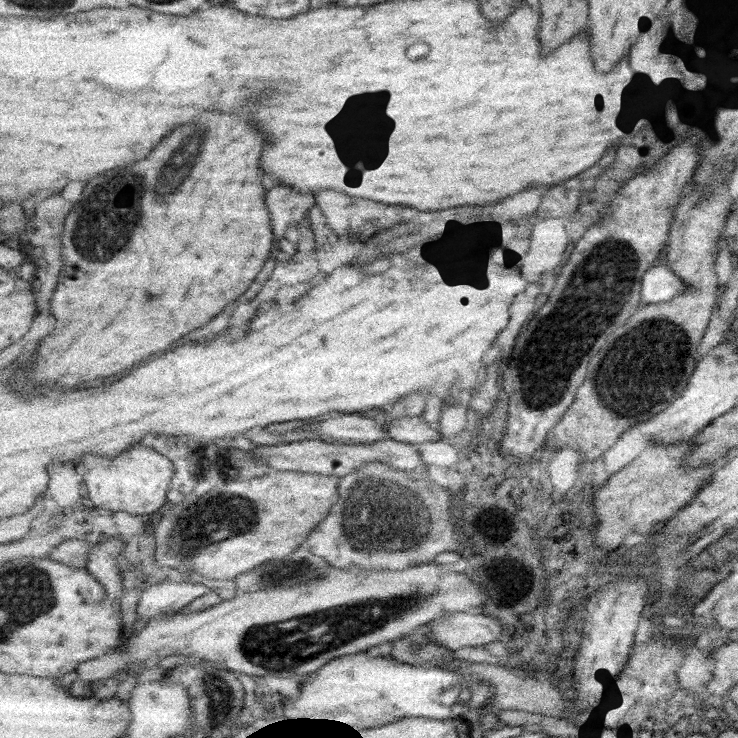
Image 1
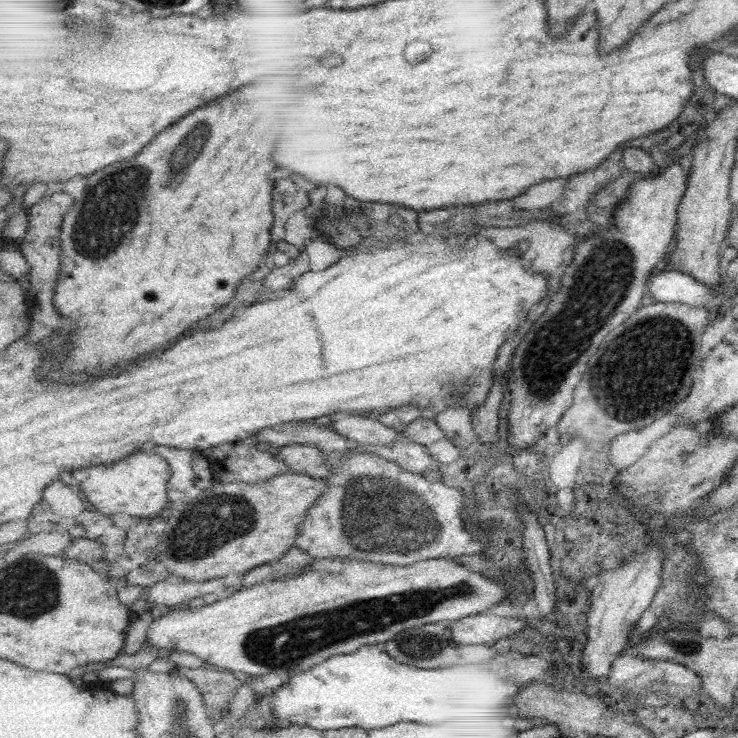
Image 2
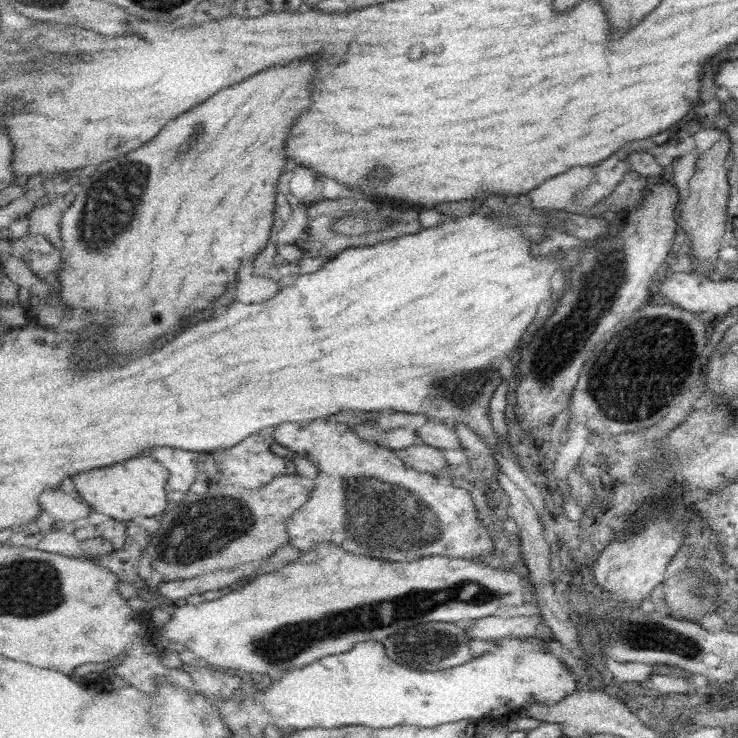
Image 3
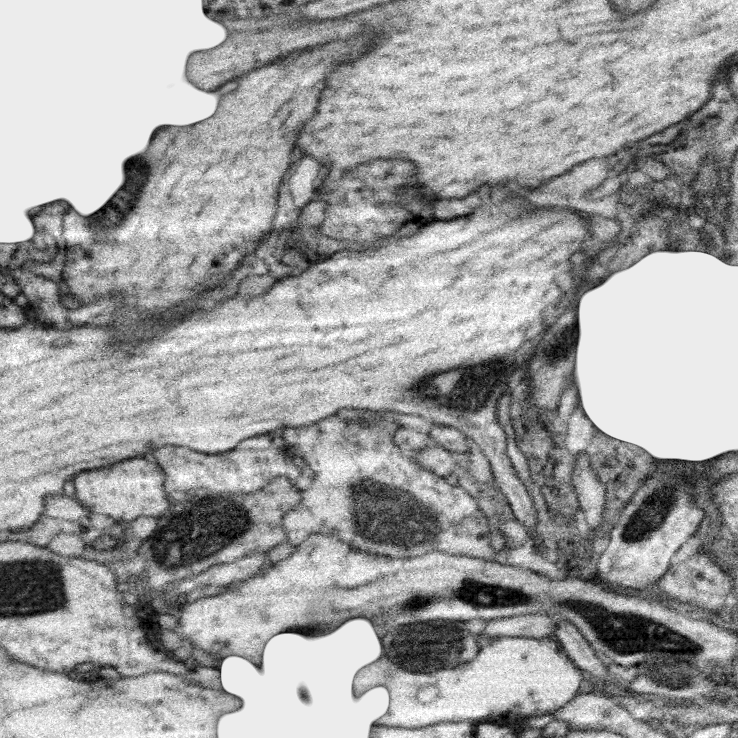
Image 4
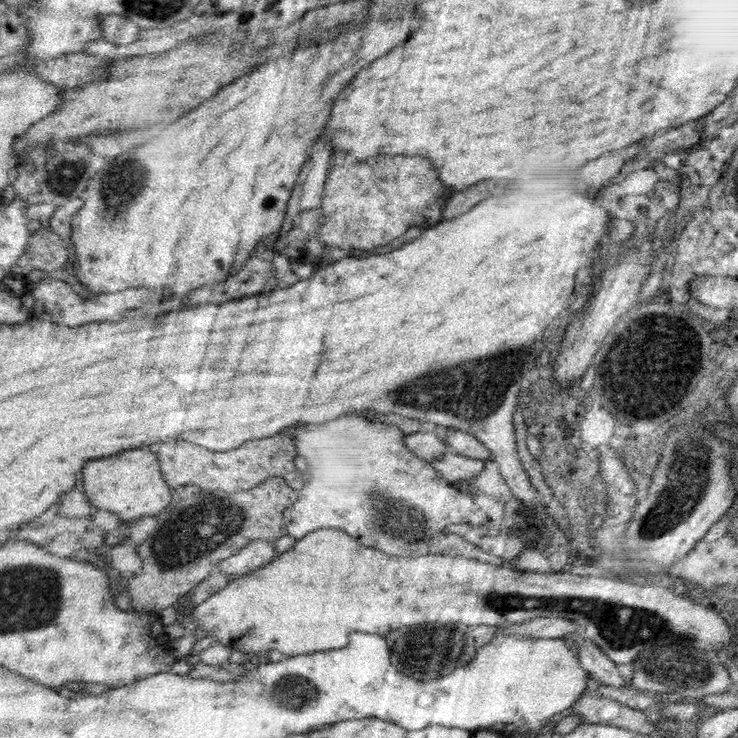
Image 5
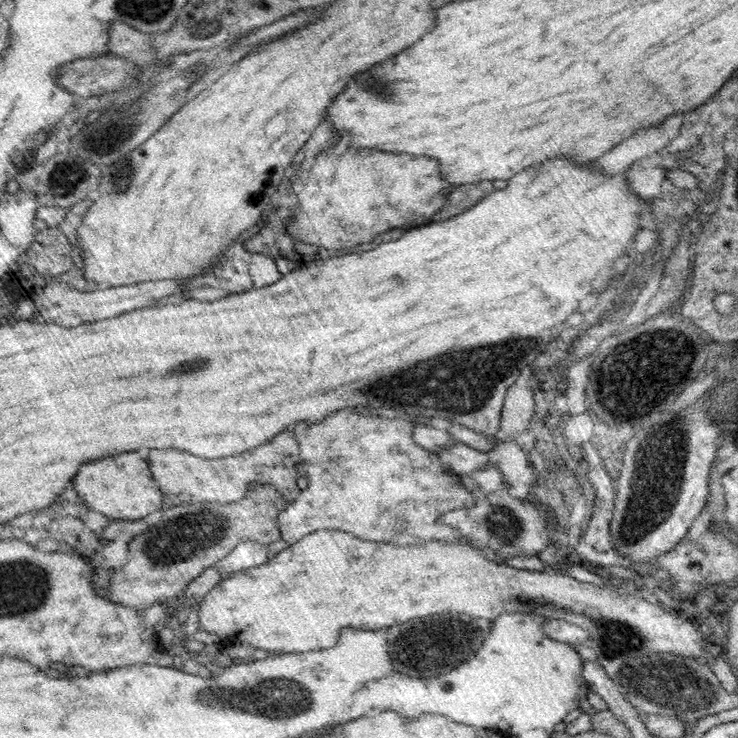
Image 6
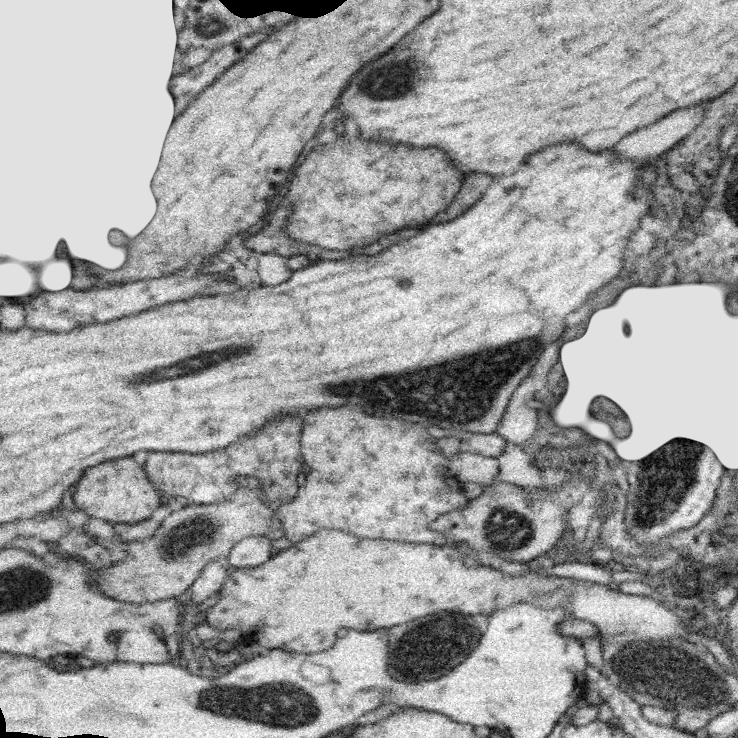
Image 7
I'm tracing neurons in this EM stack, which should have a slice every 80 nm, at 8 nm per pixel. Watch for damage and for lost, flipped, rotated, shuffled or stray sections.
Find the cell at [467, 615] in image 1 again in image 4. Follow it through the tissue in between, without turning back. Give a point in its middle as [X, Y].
[541, 626]

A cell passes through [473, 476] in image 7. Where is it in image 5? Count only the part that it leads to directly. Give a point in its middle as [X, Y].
[455, 468]

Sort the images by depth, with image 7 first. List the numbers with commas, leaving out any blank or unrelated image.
7, 6, 5, 4, 3, 2, 1

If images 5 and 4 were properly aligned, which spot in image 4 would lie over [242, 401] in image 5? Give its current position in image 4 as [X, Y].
[241, 400]

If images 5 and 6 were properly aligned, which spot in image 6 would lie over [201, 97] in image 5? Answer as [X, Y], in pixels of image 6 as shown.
[192, 95]

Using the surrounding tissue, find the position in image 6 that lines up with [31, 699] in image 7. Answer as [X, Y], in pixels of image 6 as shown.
[20, 705]

